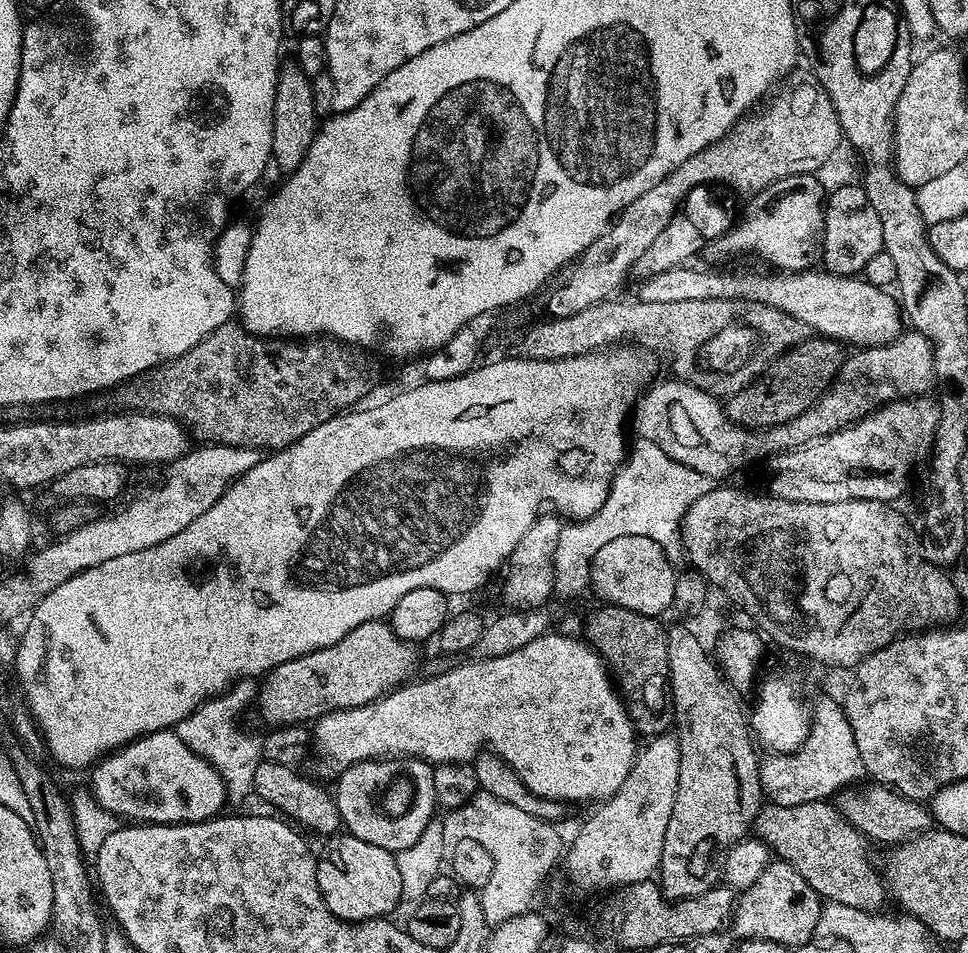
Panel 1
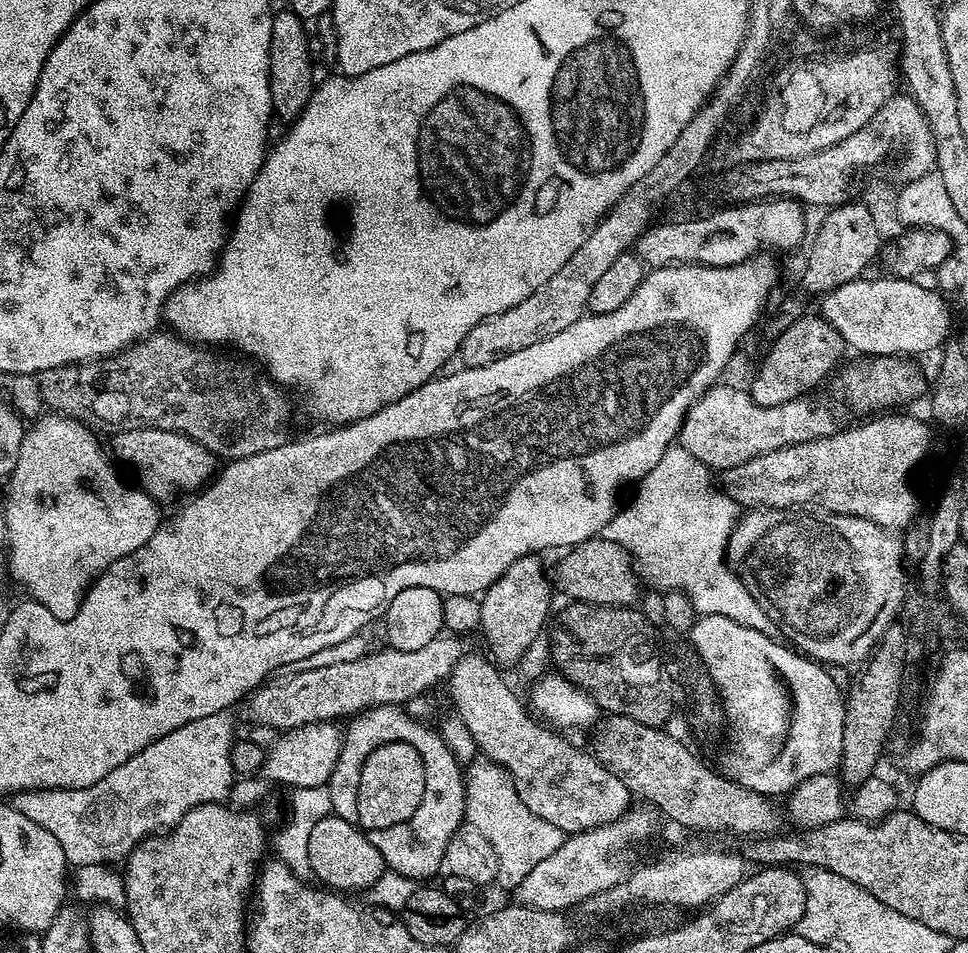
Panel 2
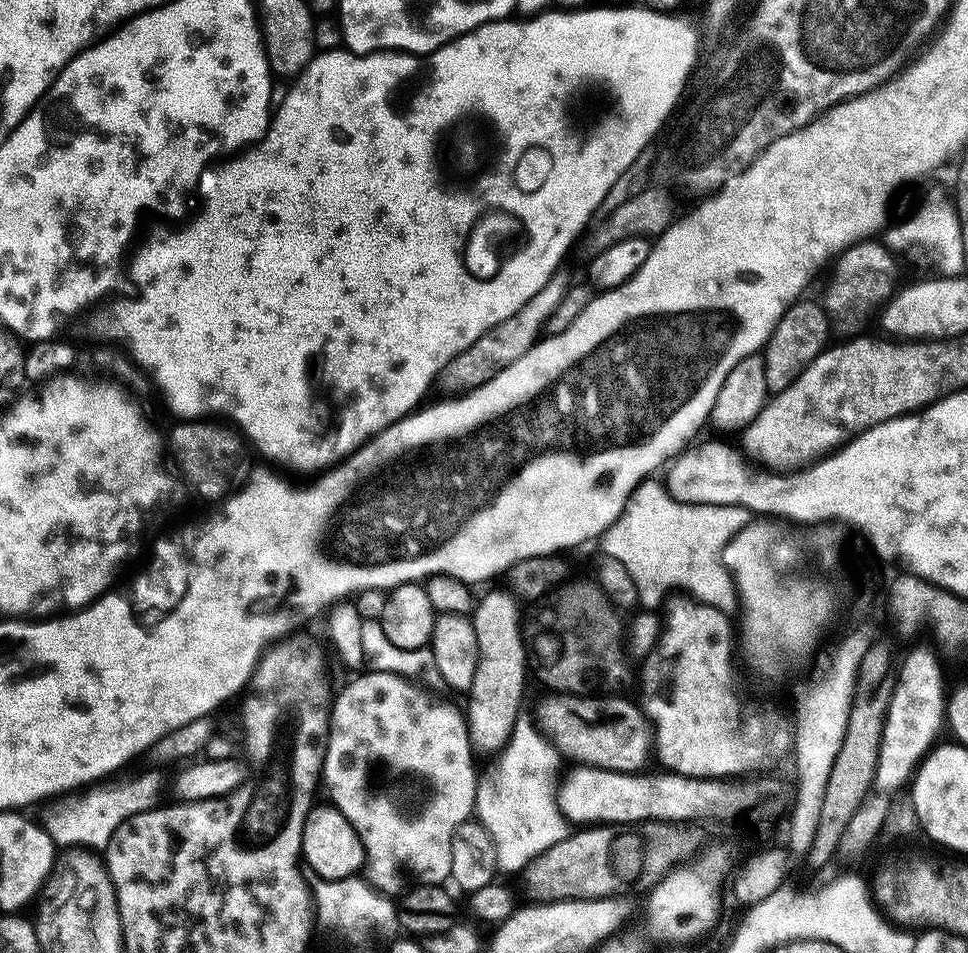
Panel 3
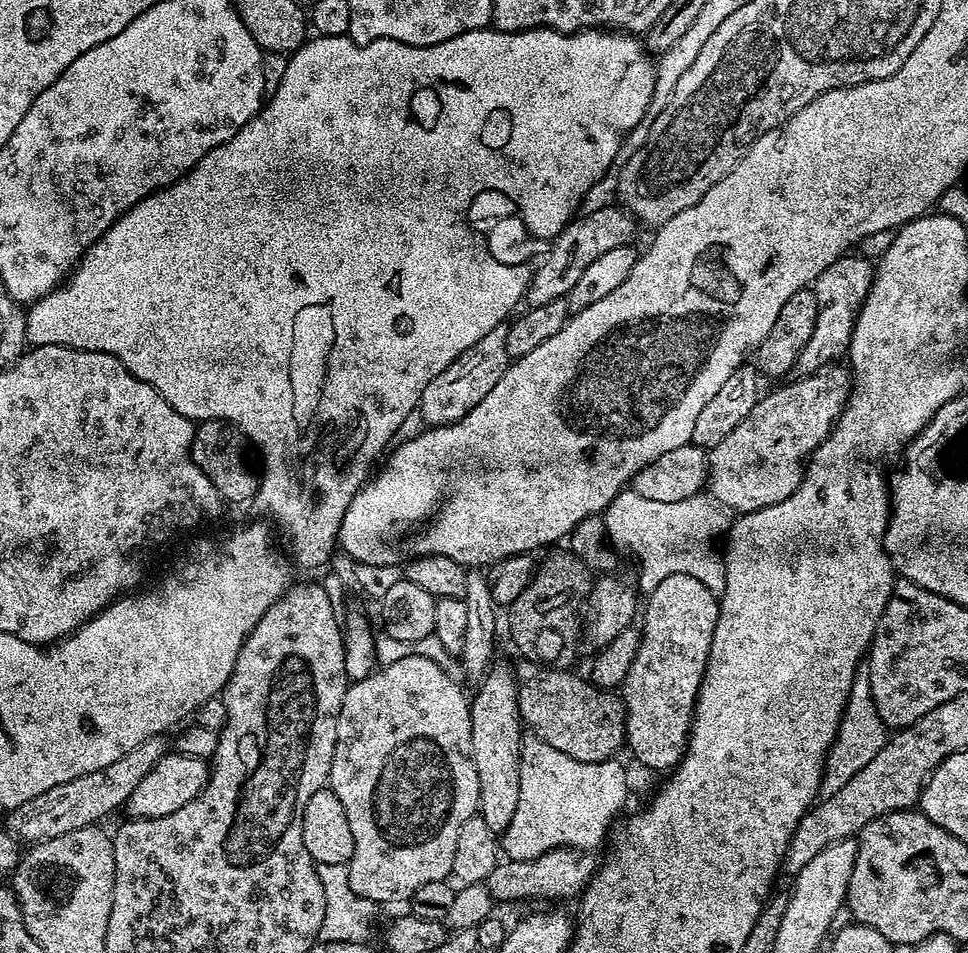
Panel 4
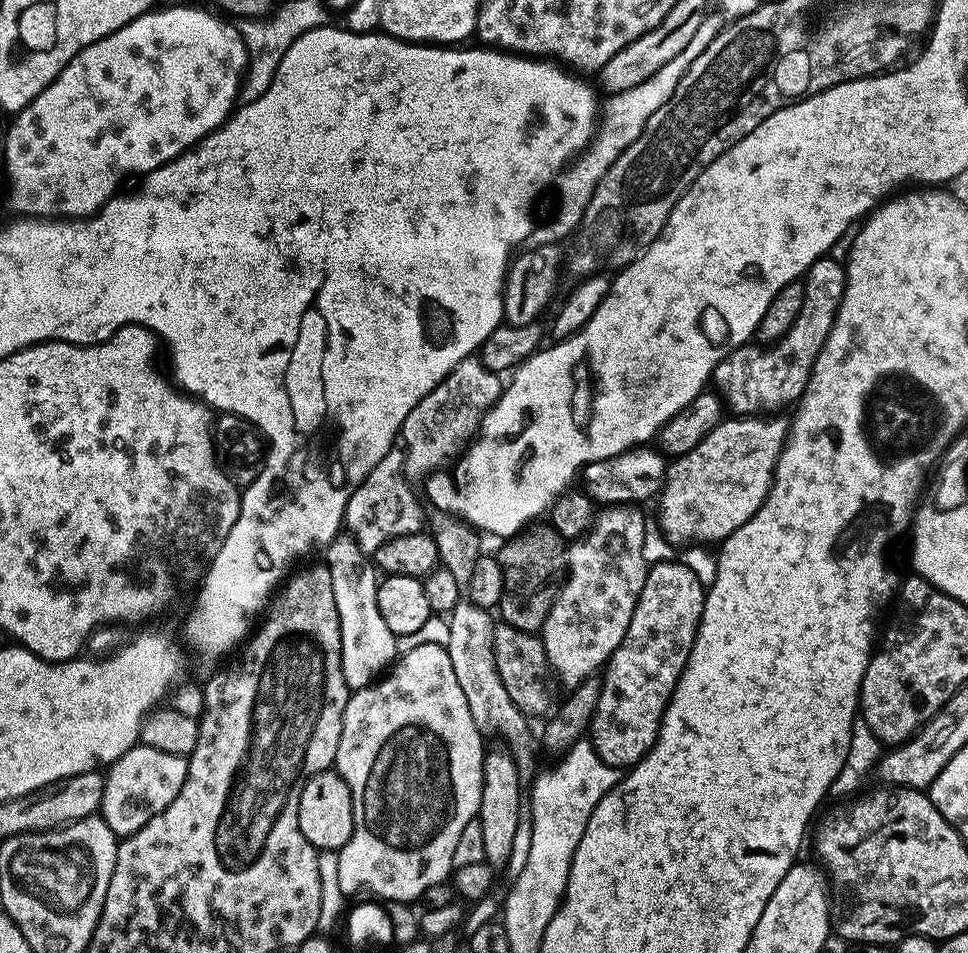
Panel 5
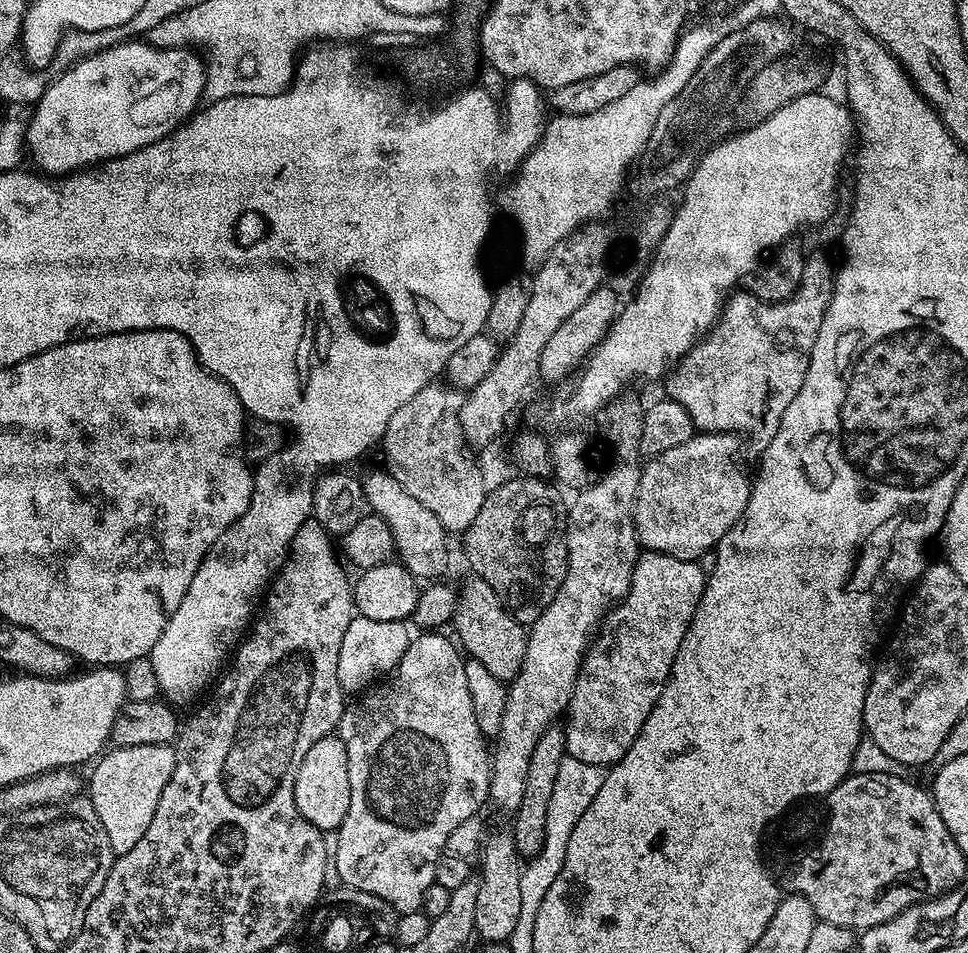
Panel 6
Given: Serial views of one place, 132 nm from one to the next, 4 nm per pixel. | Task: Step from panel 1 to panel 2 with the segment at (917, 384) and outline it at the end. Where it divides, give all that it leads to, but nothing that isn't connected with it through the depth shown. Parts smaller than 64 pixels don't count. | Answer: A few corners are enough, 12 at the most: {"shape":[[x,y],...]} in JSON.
{"shape":[[717,383],[679,447],[709,470],[838,431],[811,395],[763,408]]}

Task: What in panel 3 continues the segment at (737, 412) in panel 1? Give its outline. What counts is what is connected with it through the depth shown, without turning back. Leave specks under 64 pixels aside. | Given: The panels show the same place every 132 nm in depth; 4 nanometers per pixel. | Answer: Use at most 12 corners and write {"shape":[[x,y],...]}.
{"shape":[[825,305],[784,311],[762,350],[769,393],[829,347]]}

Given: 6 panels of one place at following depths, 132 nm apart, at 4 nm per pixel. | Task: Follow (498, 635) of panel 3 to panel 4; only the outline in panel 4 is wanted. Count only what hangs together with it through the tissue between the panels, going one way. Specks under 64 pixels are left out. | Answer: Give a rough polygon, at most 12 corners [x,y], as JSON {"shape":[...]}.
{"shape":[[493,663],[470,700],[478,815],[507,833],[518,810],[516,674]]}

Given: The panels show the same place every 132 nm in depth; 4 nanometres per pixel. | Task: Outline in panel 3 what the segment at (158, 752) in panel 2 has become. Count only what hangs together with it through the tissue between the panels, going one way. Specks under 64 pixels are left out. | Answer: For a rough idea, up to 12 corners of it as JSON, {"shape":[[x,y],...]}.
{"shape":[[154,777],[97,783],[43,805],[68,850],[103,850],[153,807]]}

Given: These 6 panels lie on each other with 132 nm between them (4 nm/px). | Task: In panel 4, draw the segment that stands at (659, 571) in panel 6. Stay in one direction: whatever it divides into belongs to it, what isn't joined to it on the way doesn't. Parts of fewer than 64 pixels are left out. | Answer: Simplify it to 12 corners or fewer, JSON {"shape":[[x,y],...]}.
{"shape":[[670,574],[647,593],[622,685],[640,766],[672,763],[720,602]]}

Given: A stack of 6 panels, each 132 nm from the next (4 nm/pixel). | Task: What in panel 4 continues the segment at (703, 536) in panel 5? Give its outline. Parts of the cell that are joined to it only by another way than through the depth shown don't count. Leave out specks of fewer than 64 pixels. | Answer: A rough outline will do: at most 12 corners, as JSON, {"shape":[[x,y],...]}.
{"shape":[[829,366],[761,395],[707,453],[743,514],[798,490],[852,391]]}

